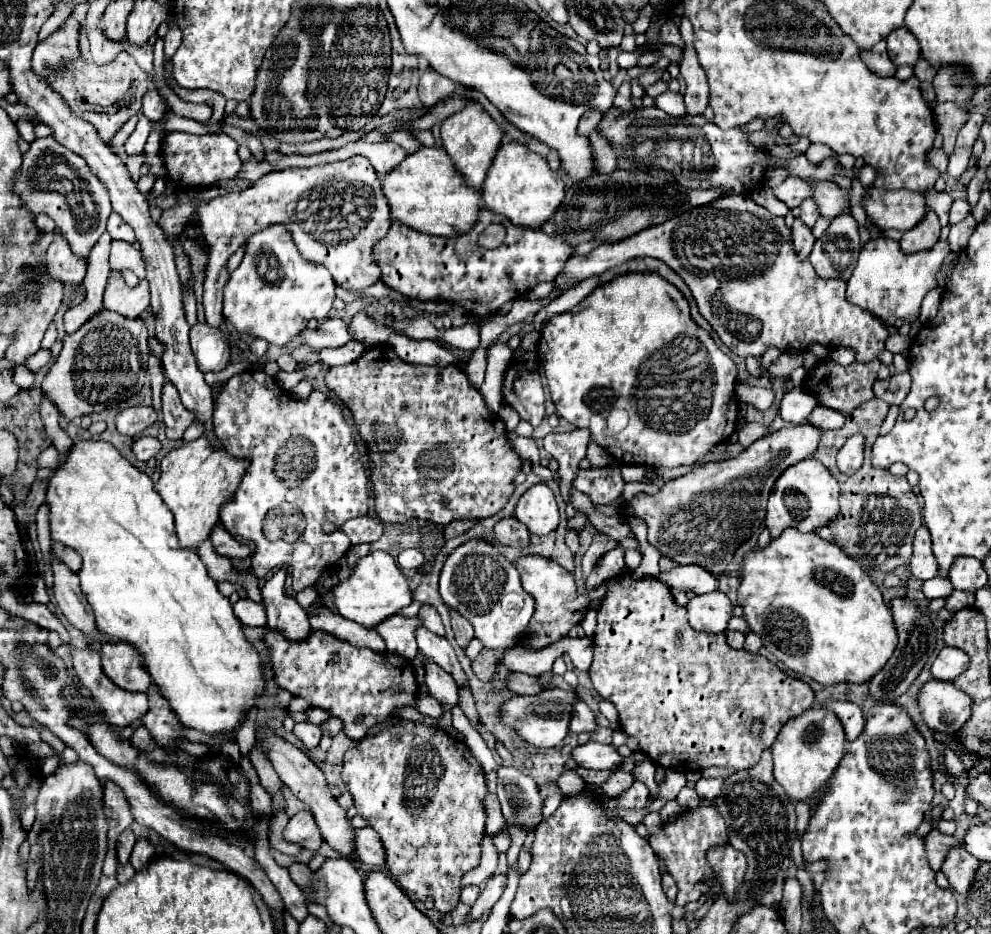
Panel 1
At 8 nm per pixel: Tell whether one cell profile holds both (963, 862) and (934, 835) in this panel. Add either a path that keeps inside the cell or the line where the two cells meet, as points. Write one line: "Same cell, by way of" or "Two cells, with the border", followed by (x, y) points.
Two cells, with the border (940, 870), (941, 866), (943, 865), (943, 860), (945, 859), (947, 852), (951, 849), (951, 846), (960, 846), (963, 844)

